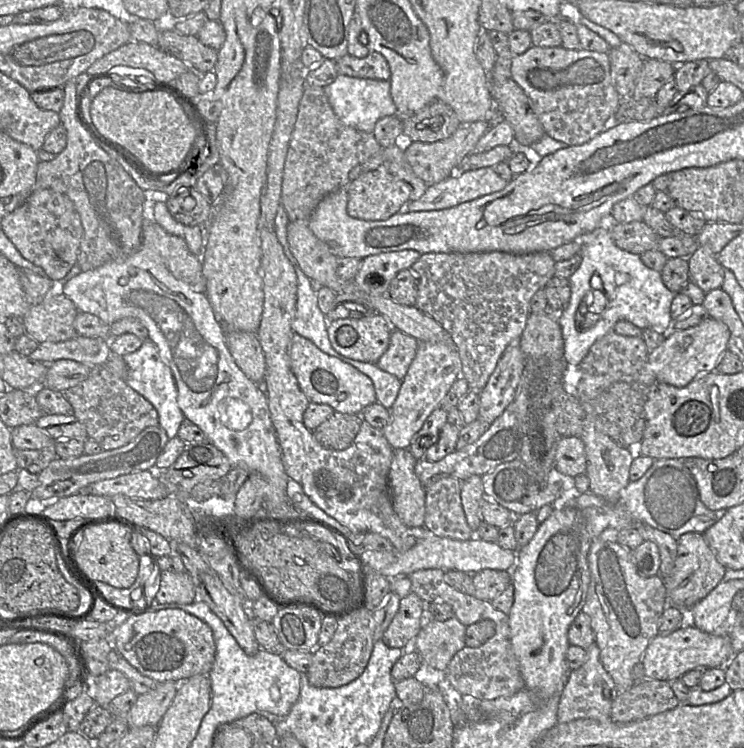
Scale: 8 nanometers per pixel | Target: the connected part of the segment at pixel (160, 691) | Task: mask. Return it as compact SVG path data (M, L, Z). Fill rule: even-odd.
M165 681L159 682L155 689L138 695L135 704L126 715L128 728L157 727L172 703L177 689L177 682Z

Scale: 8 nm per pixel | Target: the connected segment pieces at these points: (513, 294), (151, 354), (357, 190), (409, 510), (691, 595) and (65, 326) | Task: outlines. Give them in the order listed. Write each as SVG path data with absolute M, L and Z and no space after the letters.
M499 251L476 253L427 253L422 254L421 257L412 265L411 270L416 275L419 282L415 307L432 317L451 335L462 363L462 371L460 377L466 379L470 390L481 392L481 390L487 384L490 376L494 372L497 363L504 351L509 345L518 342L522 336L528 317L531 313L530 300L532 296L539 289L543 289L546 283L554 276L554 267L555 261L552 258L551 254L547 251L527 254L513 254Z
M146 339L138 350L122 358L128 367L124 382L153 405L158 413L159 426L166 432L168 439L176 437L185 417L177 404L177 388L171 370L162 362L155 345Z
M384 170L361 174L347 186L348 214L366 221L387 220L409 200L409 189Z
M395 449L388 475L393 508L409 527L421 527L425 519L427 488L415 473L417 461L409 449Z
M689 532L678 539L677 556L670 575L664 579L668 605L687 613L698 601L706 597L724 578L727 568L717 559L701 533Z
M57 289L41 303L31 305L22 322L25 332L39 344L61 342L77 336L74 320L78 312L75 304Z

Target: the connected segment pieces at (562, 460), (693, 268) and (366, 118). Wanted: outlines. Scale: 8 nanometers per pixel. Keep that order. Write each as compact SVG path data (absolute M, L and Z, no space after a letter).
M562 437L555 454L554 468L565 476L575 478L586 473L585 446L580 437Z
M695 246L687 259L690 282L696 284L704 293L722 287L724 268L717 256L701 246Z
M339 74L337 79L330 85L324 88L329 102L339 120L346 126L356 130L373 133L376 123L383 117L397 115L397 107L391 96L390 80L375 80L351 77L345 74Z

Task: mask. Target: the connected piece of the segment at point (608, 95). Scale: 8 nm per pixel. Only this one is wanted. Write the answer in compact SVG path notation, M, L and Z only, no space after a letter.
M532 45L525 53L512 56L511 78L524 90L533 104L544 135L547 135L566 146L586 143L601 133L613 122L614 114L621 101L612 76L608 53L584 49L569 50L560 47L538 47Z

